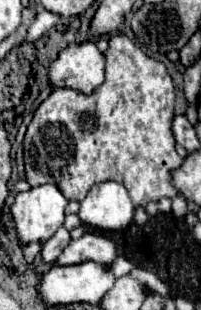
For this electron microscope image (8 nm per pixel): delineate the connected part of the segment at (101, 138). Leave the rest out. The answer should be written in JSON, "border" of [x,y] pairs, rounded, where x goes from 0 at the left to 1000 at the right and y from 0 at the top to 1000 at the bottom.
{"border":[[[587,106],[537,126],[527,255],[468,300],[418,306],[378,287],[269,287],[259,306],[179,352],[159,397],[139,403],[119,474],[129,584],[159,603],[219,590],[279,590],[338,642],[408,648],[458,597],[507,584],[587,584],[627,597],[667,661],[716,668],[736,648],[806,635],[886,635],[886,610],[856,597],[856,552],[886,545],[915,513],[876,494],[876,455],[856,435],[866,384],[866,274],[826,216],[736,184],[627,113]]]}

